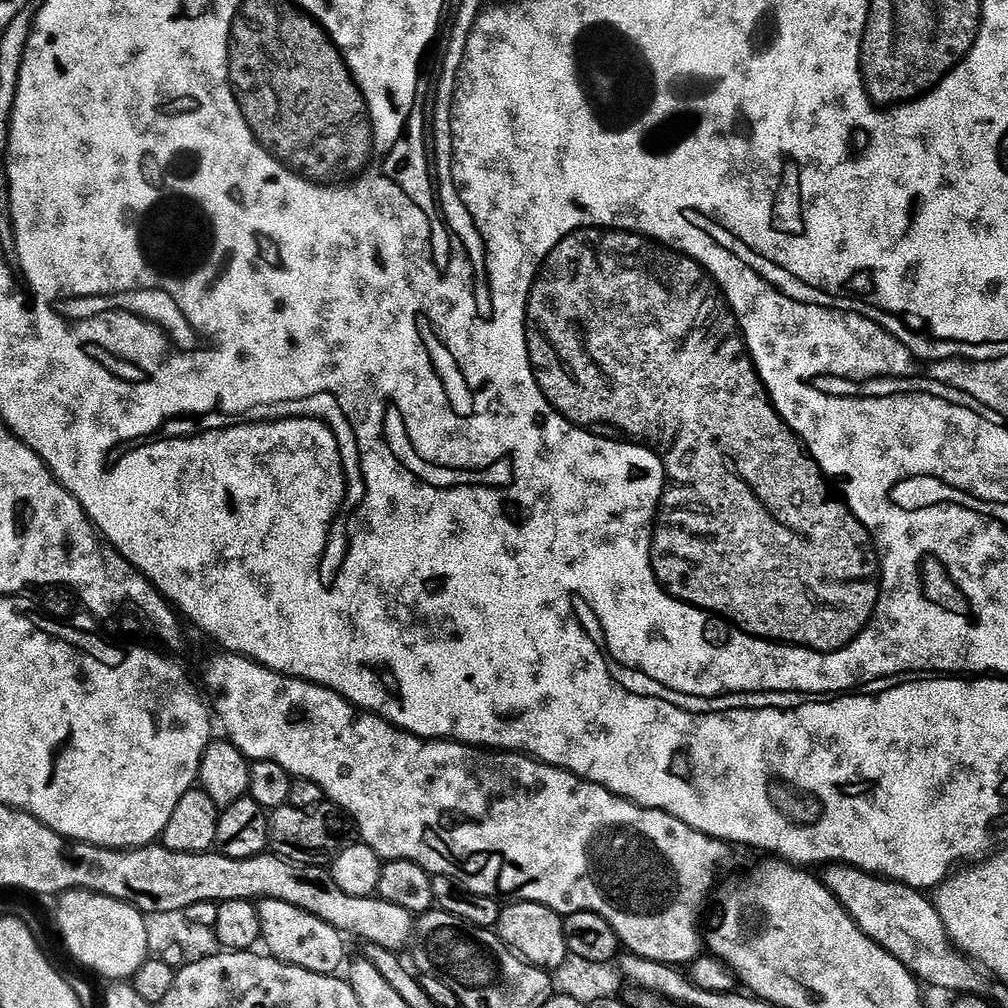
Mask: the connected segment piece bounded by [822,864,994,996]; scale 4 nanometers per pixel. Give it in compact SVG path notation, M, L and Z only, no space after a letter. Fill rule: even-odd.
M834 864L823 869L822 882L836 895L836 900L850 914L850 918L864 931L878 946L882 946L902 966L906 966L917 981L925 985L933 984L936 988L945 988L951 994L978 996L988 994L992 988L993 977L984 964L977 962L972 956L965 954L954 943L947 925L938 914L935 903L928 900L923 891L907 888L905 884L898 884L894 880L885 880L871 872L864 872L861 868L850 868L846 864Z

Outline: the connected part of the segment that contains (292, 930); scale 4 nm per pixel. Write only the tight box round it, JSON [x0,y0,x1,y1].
[258,900,345,976]

